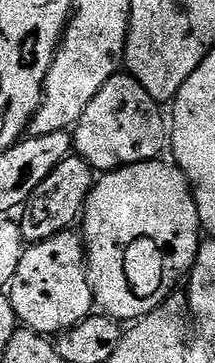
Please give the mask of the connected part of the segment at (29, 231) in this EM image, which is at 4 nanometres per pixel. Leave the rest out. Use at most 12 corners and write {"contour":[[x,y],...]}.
{"contour":[[64,158],[18,218],[24,242],[66,232],[80,218],[95,171]]}

